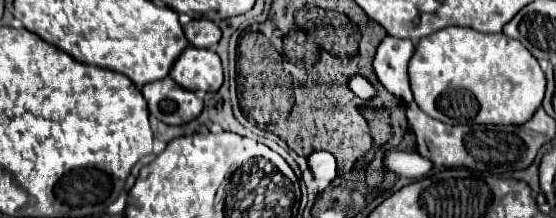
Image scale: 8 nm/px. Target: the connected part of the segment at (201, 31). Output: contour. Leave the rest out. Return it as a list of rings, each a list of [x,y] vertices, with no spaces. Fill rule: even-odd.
[[[191,20],[189,24],[183,26],[185,36],[191,46],[195,48],[215,48],[217,42],[221,40],[221,30],[215,22],[211,20]]]

